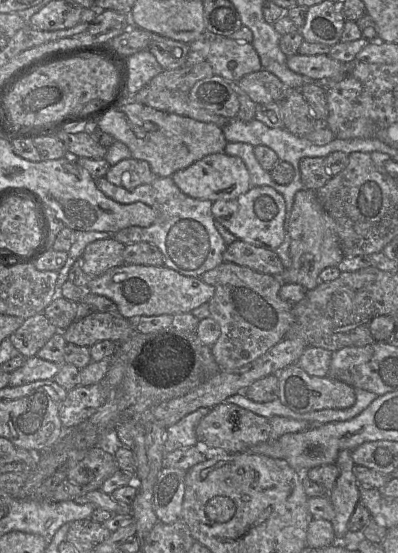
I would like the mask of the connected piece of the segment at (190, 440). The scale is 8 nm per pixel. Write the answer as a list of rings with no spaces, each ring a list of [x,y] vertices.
[[[199,408],[186,415],[177,423],[167,427],[165,440],[165,454],[176,449],[198,445],[196,428],[201,419],[208,414],[211,408]]]

